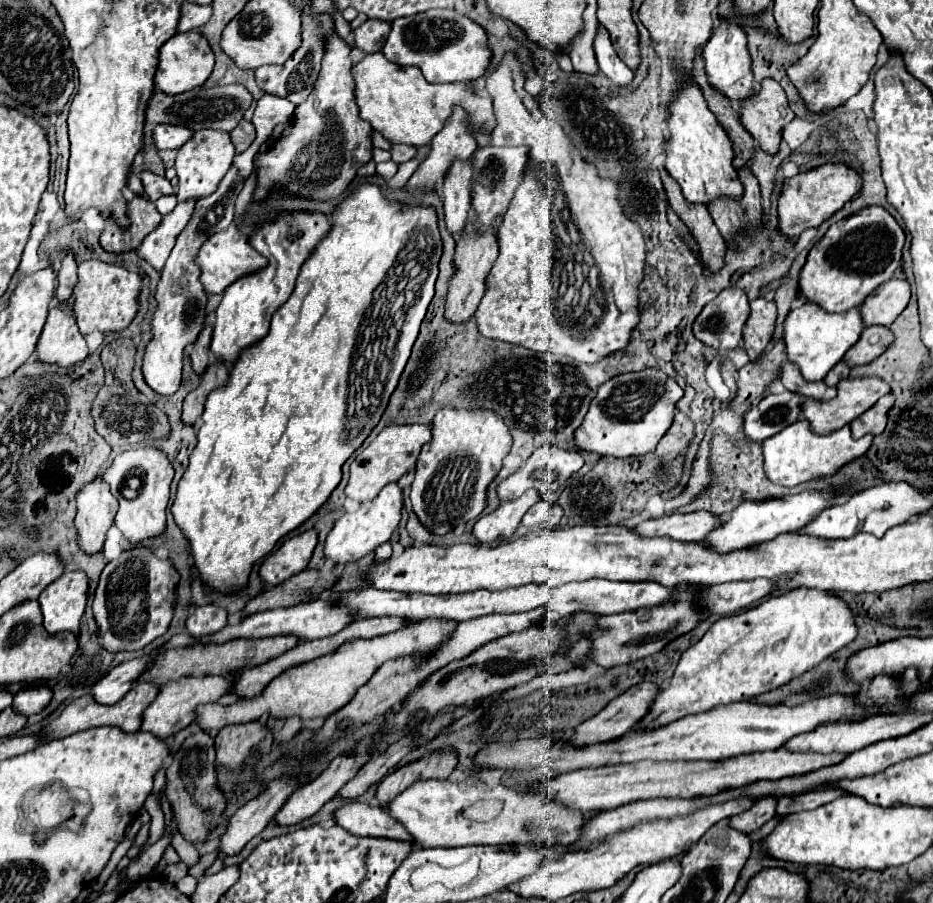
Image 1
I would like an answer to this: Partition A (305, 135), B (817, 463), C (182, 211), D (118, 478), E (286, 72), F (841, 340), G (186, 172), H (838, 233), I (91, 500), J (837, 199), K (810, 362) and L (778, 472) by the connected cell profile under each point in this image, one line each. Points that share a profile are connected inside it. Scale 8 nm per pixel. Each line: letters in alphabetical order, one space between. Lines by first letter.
A
B L
C
D
E
F K
G
H
I
J

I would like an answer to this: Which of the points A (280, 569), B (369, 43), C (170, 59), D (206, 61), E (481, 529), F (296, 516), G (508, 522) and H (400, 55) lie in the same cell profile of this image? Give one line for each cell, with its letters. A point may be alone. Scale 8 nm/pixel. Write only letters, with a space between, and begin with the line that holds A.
A
B
C D
E G
F
H

